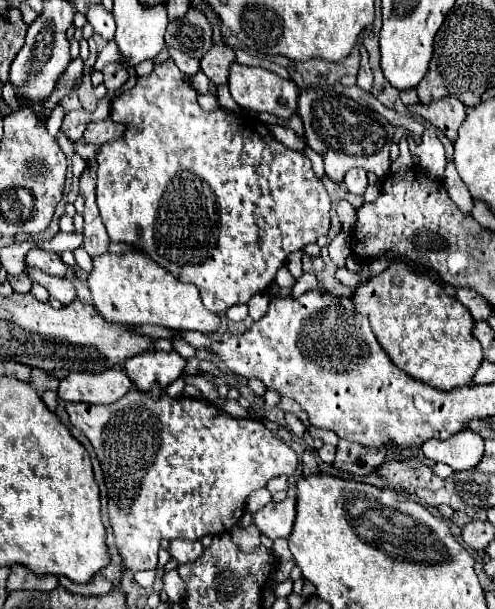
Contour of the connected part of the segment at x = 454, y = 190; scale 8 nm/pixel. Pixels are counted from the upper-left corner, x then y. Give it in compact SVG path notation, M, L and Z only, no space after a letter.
M452 161L446 165L446 181L444 181L444 187L450 193L450 197L454 199L454 203L458 203L464 211L470 213L470 209L472 209L472 195L464 187L464 183L460 181L460 175L458 175L458 171L456 171L456 167L454 167Z

